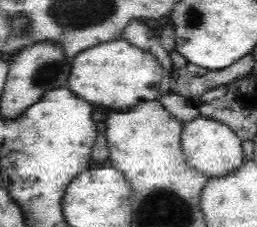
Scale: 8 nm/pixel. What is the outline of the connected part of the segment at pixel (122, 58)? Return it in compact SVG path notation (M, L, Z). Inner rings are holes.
M123 37L98 43L80 51L72 59L68 89L88 103L100 103L111 110L124 110L133 104L158 100L162 66L152 53L134 47Z

